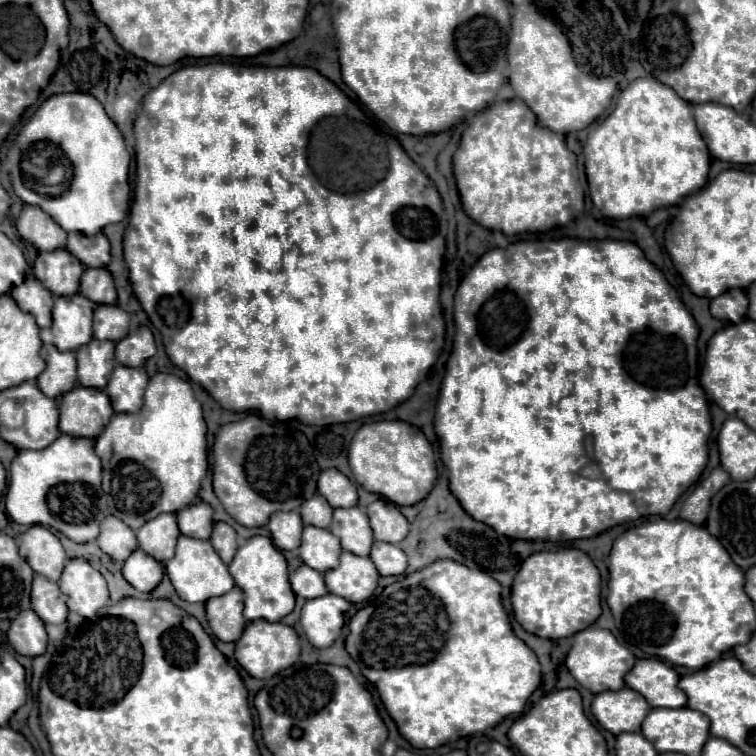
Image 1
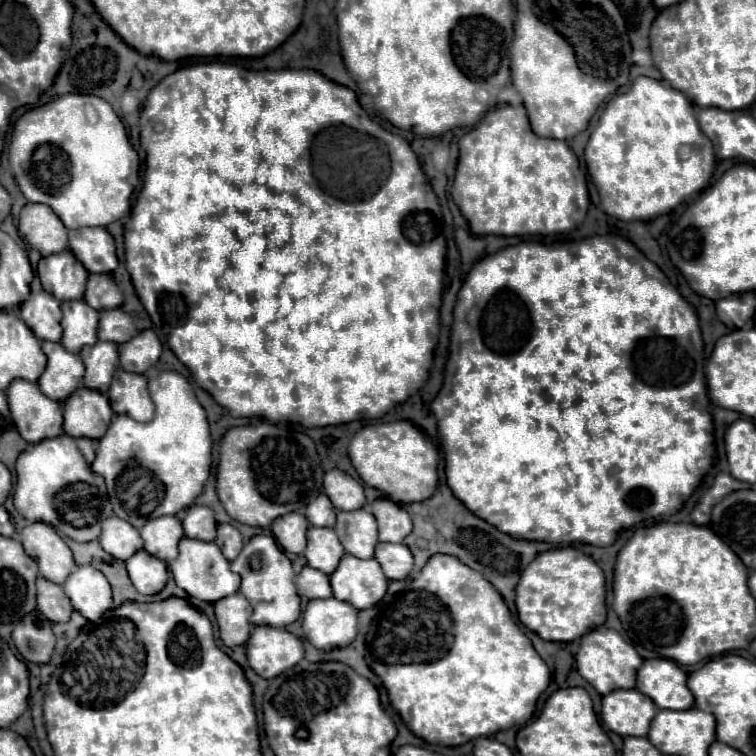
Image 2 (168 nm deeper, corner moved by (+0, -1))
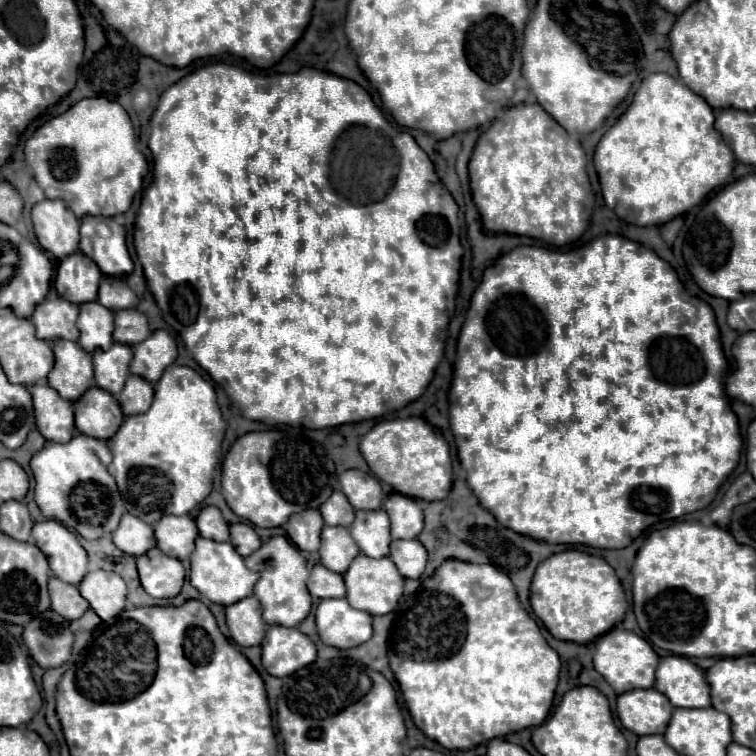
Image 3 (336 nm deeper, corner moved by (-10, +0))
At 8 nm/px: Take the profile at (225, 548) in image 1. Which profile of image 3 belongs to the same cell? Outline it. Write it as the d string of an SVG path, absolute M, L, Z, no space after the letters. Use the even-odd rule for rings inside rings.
M234 523L234 525L230 525L230 543L234 545L234 549L242 557L248 557L250 553L254 553L262 545L260 537L246 523Z

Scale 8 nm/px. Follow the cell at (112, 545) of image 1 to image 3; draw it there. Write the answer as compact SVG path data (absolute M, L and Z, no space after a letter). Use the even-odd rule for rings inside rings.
M132 513L122 515L118 529L112 533L112 541L120 551L134 555L134 557L146 553L148 549L152 549L156 545L152 527L148 523L144 523L142 519L134 517Z

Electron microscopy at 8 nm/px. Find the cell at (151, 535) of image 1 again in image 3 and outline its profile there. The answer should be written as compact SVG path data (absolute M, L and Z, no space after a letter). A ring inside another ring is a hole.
M170 515L158 521L158 525L154 527L154 535L162 553L184 561L194 551L194 539L198 537L198 529L190 515Z

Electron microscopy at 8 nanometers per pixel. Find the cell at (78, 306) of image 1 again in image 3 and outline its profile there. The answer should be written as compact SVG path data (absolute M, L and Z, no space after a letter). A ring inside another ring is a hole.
M98 301L80 305L78 343L82 345L82 349L86 349L88 353L94 353L96 349L110 349L112 329L114 329L112 319L114 319L114 313L104 305L98 305Z

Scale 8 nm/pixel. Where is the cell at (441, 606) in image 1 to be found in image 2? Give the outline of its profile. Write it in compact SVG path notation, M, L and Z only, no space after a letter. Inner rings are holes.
M434 554L428 564L422 568L422 572L418 574L418 578L414 578L404 592L384 600L378 604L378 616L372 622L372 628L366 636L366 660L370 664L370 668L380 676L382 684L388 690L390 702L392 706L400 712L402 720L406 722L406 726L422 740L430 742L430 744L442 744L442 746L460 746L466 744L470 740L476 740L480 736L492 736L500 730L508 730L512 726L520 726L526 724L534 710L536 710L536 700L540 698L540 694L548 688L550 684L550 670L546 666L546 662L540 658L540 654L534 650L530 638L520 630L520 626L512 620L512 614L504 602L504 598L498 594L498 590L482 576L476 574L476 570L464 566L458 558L448 556L448 554Z

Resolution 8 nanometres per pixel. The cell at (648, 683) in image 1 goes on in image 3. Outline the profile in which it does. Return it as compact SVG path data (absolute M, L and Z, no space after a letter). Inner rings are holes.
M664 657L656 669L654 689L664 693L674 707L710 707L710 687L704 671L686 657Z

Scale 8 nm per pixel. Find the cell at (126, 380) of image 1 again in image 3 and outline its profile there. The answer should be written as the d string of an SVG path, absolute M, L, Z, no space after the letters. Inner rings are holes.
M130 375L126 379L122 393L118 395L118 403L122 407L122 413L128 417L128 415L138 415L138 413L144 413L146 409L150 409L152 397L154 397L152 385L142 377Z

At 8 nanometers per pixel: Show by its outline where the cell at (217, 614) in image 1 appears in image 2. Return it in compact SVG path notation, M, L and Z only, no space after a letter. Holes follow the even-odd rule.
M240 592L216 602L214 612L220 628L220 640L226 646L240 646L248 640L252 628L250 626L252 606Z

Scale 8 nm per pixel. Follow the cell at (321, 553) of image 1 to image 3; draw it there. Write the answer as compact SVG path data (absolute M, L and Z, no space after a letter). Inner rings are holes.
M328 527L322 529L322 545L320 545L320 561L326 569L334 573L346 573L350 561L360 553L356 541L350 537L344 527Z

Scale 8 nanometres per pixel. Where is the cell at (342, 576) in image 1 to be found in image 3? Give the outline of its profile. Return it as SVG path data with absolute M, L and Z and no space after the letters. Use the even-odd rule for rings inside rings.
M358 555L350 563L350 569L344 573L344 583L348 589L346 599L350 601L350 605L354 605L354 609L362 609L370 615L386 615L396 607L402 595L404 577L398 573L398 569L394 569L394 563L390 561L390 557L372 559L366 555Z

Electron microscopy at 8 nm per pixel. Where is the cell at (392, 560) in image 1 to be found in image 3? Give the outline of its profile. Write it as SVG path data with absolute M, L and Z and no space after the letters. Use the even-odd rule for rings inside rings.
M418 539L410 541L392 541L390 559L402 573L402 577L418 579L426 567L426 549Z

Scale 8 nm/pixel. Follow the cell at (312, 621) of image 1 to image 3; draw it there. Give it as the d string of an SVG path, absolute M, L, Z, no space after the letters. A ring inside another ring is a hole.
M344 597L322 599L316 609L320 639L336 649L352 649L372 637L372 615L354 609Z

